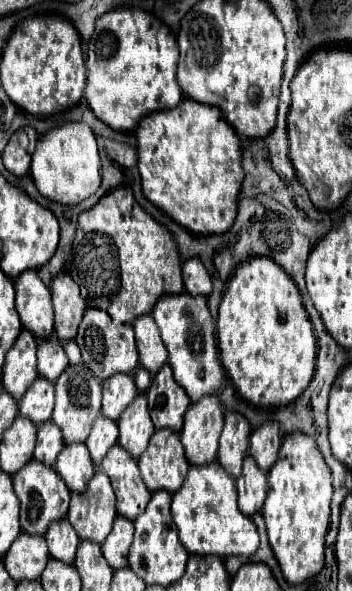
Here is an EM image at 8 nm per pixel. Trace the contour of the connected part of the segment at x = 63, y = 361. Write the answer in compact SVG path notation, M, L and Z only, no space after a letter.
M52 335L38 345L38 373L40 373L40 377L46 377L48 381L56 383L66 367L68 367L68 357L66 357L58 337Z

